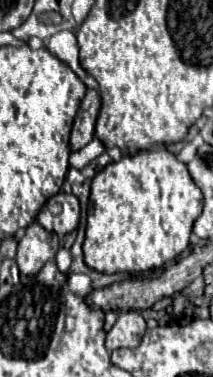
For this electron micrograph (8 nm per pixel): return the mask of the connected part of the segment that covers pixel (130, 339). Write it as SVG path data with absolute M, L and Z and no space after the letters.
M122 310L118 314L116 324L110 328L106 336L106 348L118 350L118 348L136 348L146 332L146 322L136 310Z

